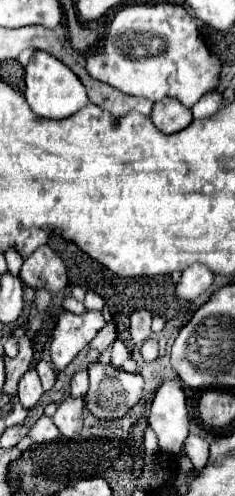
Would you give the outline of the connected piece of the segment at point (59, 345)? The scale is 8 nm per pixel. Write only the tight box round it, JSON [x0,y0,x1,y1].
[49,309,105,371]

